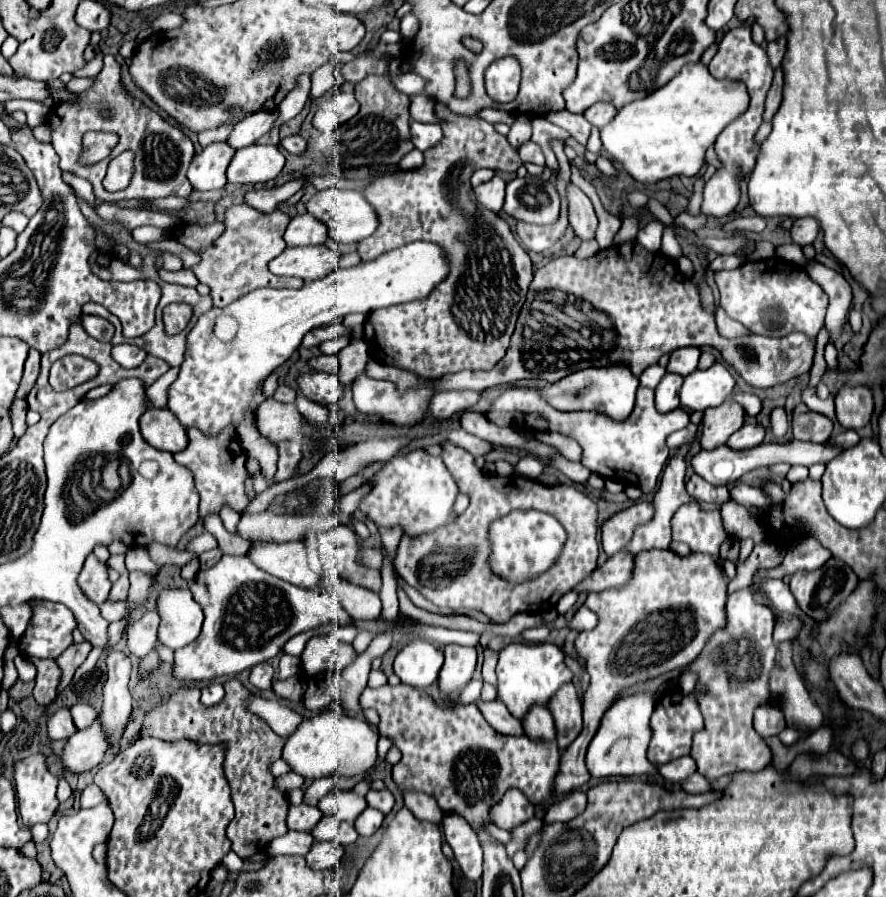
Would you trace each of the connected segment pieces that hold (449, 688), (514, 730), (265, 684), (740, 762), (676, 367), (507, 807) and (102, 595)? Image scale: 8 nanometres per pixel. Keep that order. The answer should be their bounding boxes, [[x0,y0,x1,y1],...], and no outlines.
[[438,645,476,695],[478,699,524,735],[250,663,274,691],[686,589,778,781],[666,347,700,377],[492,789,534,831],[78,555,112,605]]

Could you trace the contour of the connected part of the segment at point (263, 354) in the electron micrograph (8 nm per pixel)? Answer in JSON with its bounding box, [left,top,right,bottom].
[168,241,448,435]

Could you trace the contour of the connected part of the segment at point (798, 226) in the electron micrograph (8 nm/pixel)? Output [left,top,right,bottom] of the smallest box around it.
[790,217,820,247]

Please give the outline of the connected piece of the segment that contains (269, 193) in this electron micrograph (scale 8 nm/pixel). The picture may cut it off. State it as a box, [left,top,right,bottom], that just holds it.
[244,179,304,213]

